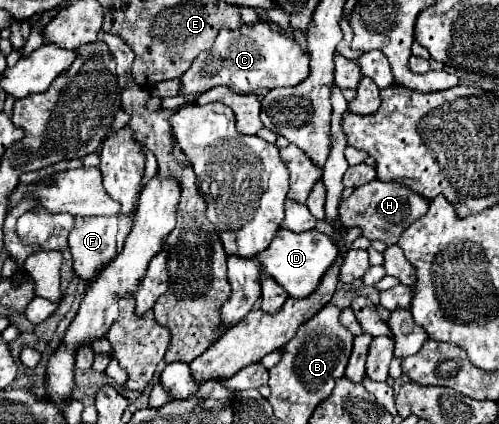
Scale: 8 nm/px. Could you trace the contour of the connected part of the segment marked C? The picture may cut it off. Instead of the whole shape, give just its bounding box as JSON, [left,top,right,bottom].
[181,21,309,95]

